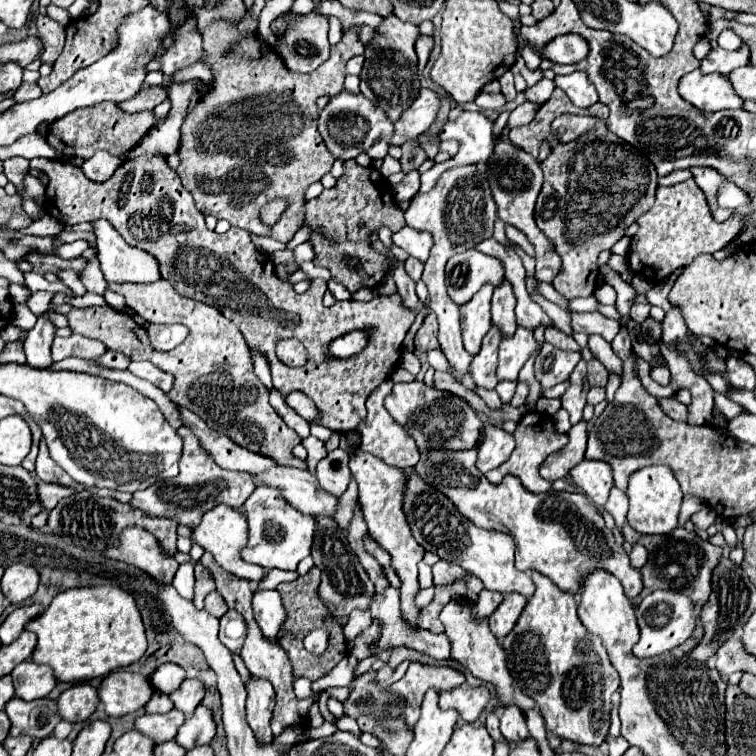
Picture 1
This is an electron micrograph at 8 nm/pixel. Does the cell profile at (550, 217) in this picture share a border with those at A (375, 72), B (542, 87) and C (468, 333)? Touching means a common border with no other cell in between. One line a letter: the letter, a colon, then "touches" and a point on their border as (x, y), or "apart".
A: apart
B: touches (549, 98)
C: apart

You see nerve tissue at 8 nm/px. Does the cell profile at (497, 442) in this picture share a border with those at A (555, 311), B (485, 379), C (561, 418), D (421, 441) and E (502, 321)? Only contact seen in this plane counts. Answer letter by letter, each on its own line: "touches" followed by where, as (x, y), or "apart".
A: apart
B: apart
C: apart
D: touches (480, 435)
E: apart

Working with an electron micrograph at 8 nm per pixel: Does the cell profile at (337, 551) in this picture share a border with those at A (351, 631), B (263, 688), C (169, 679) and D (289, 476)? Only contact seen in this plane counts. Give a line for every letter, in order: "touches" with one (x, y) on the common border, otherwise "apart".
A: touches (357, 609)
B: apart
C: apart
D: touches (325, 516)

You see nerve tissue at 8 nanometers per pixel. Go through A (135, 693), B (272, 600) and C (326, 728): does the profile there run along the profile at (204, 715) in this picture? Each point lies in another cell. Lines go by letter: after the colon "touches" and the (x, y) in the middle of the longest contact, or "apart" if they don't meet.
A: apart
B: apart
C: apart

